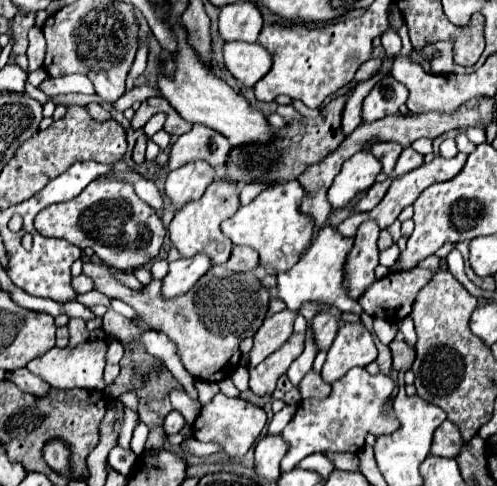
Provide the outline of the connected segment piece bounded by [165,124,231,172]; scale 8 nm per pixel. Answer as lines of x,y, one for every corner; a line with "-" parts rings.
197,124
187,134
179,136
177,142
171,146
165,170
171,172
193,160
205,160
213,168
221,166
225,162
229,148
231,144
225,136
207,126

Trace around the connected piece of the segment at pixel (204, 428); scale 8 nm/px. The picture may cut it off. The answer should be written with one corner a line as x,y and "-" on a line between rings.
217,394
207,406
203,406
201,414
197,416
197,428
193,422
193,436
197,432
197,440
213,442
221,446
219,452
223,452
227,458
241,458
247,454
251,444
259,438
265,422
267,422
267,414
263,408
253,406
241,398
229,398
225,394

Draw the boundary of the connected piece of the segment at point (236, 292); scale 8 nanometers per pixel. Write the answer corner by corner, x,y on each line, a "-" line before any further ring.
85,260
83,264
83,274
95,280
95,290
99,290
101,294
109,298
121,298
131,308
135,308
137,318
147,324
147,328
167,334
167,338
175,342
183,366
197,380
205,382
219,382
223,378
229,378
233,370
237,370
241,360
239,342
247,336
253,336
267,316
269,290
259,284
253,272
235,274
229,272
225,266
213,266
185,296
177,296
173,300
161,298
159,280
153,280
151,284
143,286
143,290
131,290
119,284
111,276
109,268
105,268
103,264
93,264
89,260

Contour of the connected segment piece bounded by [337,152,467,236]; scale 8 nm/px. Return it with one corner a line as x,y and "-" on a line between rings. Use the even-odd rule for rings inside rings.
459,152
455,158
435,156
431,162
419,166
417,170
411,170
409,174
403,174
401,178
397,178
397,180
391,184
391,188
387,190
385,198
383,198
371,212
355,212
355,214
351,214
345,222
341,222
341,224
337,226
337,232
339,232
341,236
356,236
359,226
361,226
365,220
375,220
379,226
387,228
391,222
397,220
399,212
401,212
405,206
409,206
409,204
413,204
413,202
417,200
417,196
419,196
425,188
429,188
429,186
435,184
435,182
445,182
445,180
457,176
457,172
461,172
465,160
467,160
467,154
461,154
461,152

